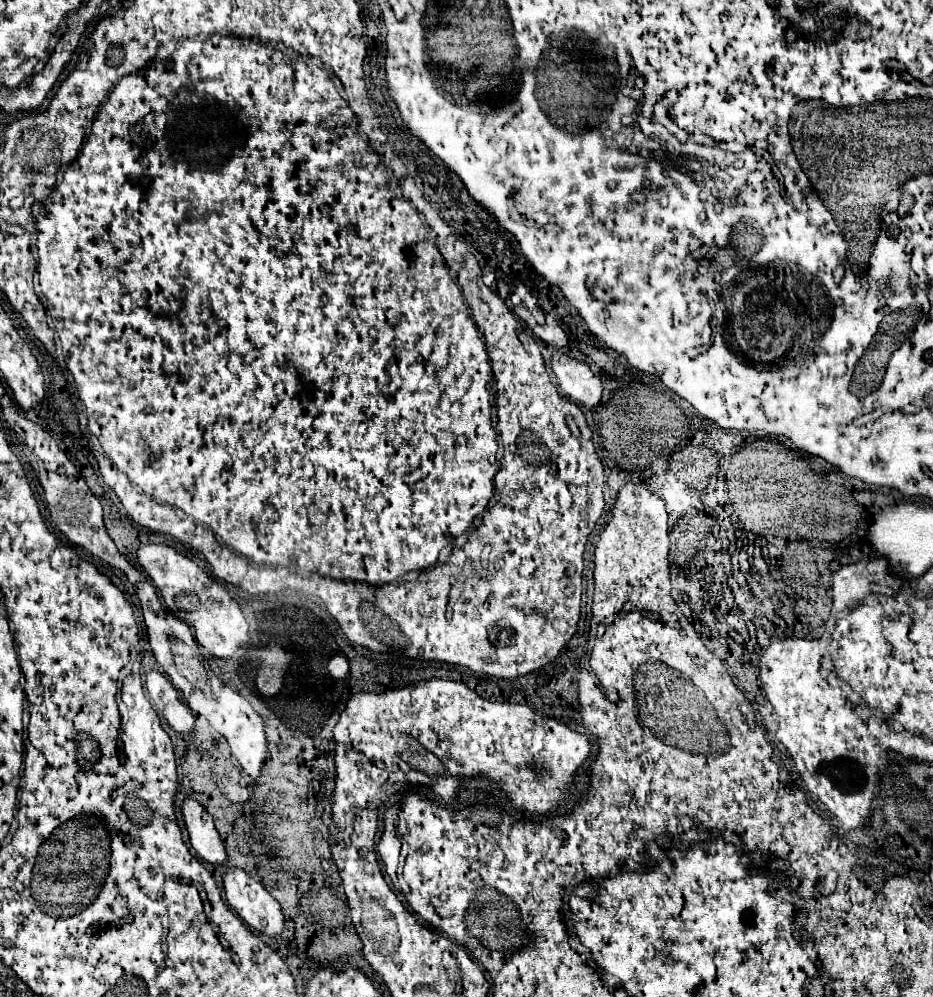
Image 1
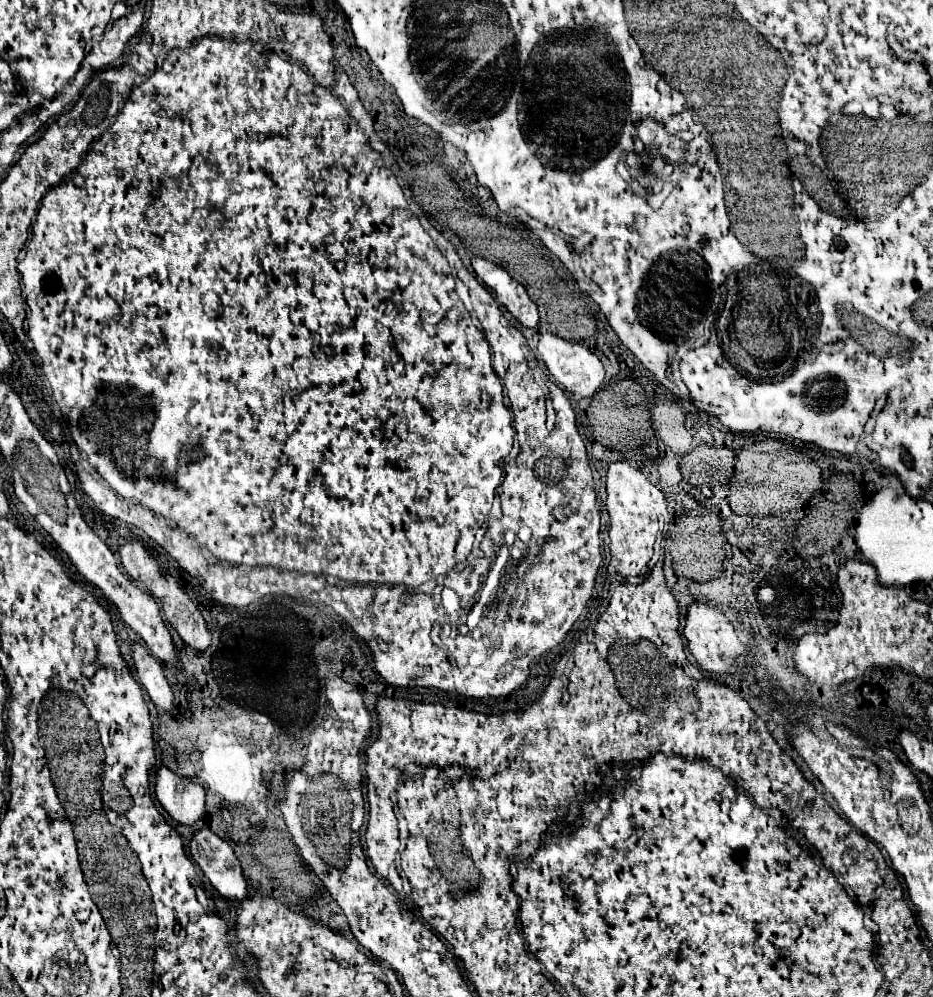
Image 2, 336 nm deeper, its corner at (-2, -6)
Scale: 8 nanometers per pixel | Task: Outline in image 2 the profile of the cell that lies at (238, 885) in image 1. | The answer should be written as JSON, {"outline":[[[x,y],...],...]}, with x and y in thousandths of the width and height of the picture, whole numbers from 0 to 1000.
{"outline":[[[223,829],[210,834],[204,844],[204,858],[238,900],[247,904],[257,904],[264,900],[259,870],[249,850],[229,834]]]}

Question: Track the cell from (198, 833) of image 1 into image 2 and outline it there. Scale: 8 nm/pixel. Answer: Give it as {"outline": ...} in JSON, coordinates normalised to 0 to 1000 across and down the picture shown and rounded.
{"outline":[[[171,767],[165,777],[167,801],[184,821],[197,827],[206,827],[219,817],[221,795],[217,787],[186,777],[178,767]]]}

